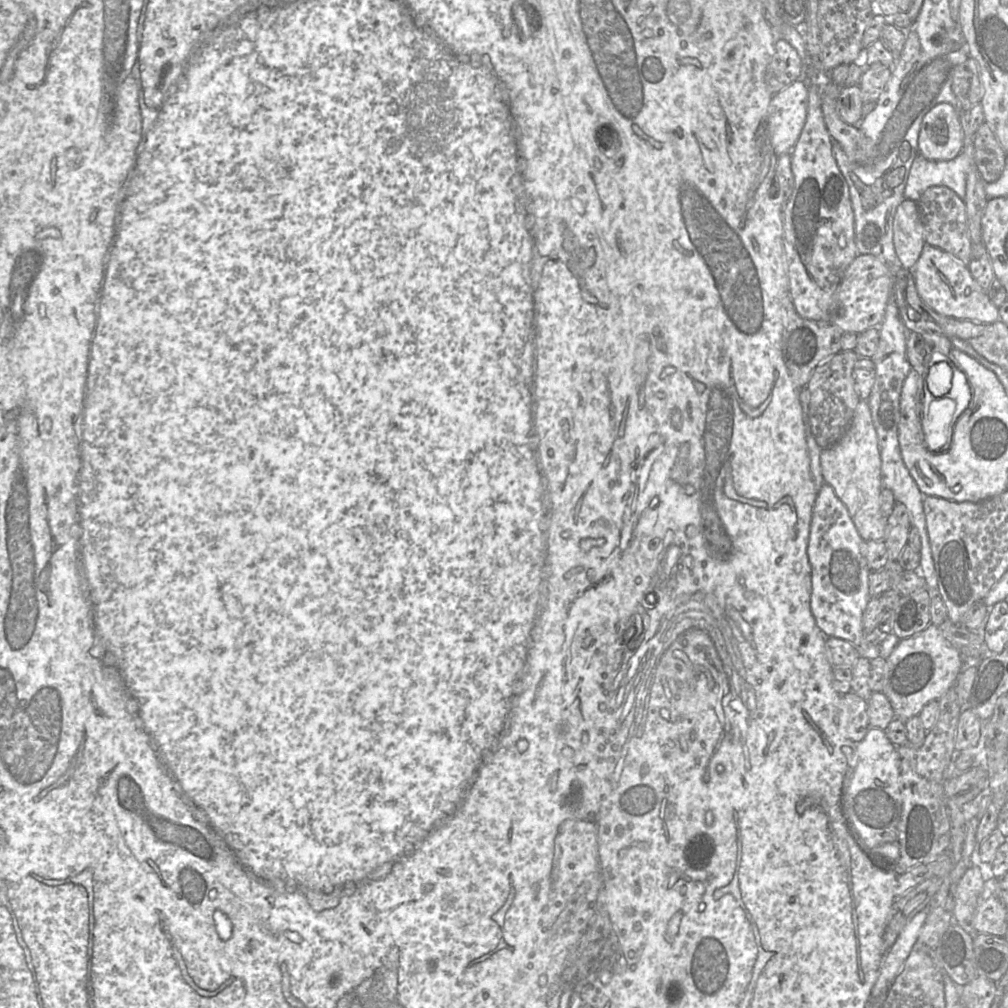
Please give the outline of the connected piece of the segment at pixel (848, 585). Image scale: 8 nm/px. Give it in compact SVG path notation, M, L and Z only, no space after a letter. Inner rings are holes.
M823 483L814 501L809 526L807 559L810 566L810 611L815 624L825 637L846 640L858 650L878 646L888 633L878 629L867 634L863 629L862 617L868 602L870 568L861 553L864 540L843 502L833 488Z

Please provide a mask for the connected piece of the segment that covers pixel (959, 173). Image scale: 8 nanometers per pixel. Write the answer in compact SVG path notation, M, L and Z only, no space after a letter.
M963 151L949 161L932 161L918 155L912 163L904 196L918 201L929 187L945 186L964 200L967 174L968 156Z

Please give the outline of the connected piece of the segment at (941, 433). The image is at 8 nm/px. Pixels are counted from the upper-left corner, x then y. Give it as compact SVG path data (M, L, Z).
M925 373L921 374L921 378L921 425L924 441L929 451L937 453L946 443L956 404L952 399L933 396L928 389Z

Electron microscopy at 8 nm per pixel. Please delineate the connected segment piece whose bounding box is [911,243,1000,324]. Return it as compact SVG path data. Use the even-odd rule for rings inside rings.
M926 243L918 261L911 269L920 298L938 314L956 320L984 324L999 320L999 308L990 301L987 291L984 291L972 277L968 266L946 251Z

